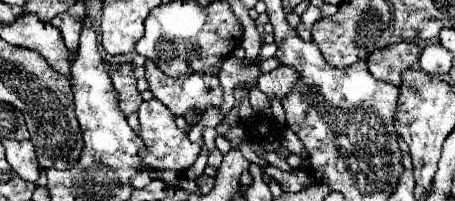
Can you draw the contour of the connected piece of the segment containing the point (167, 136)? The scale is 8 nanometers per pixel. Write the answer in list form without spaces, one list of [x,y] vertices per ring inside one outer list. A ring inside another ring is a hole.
[[[151,98],[139,106],[139,122],[141,122],[141,138],[145,140],[147,148],[141,154],[143,164],[155,168],[155,170],[175,170],[175,172],[185,172],[187,168],[193,166],[197,160],[197,154],[201,152],[199,144],[193,144],[183,130],[177,128],[173,114],[157,100]]]

